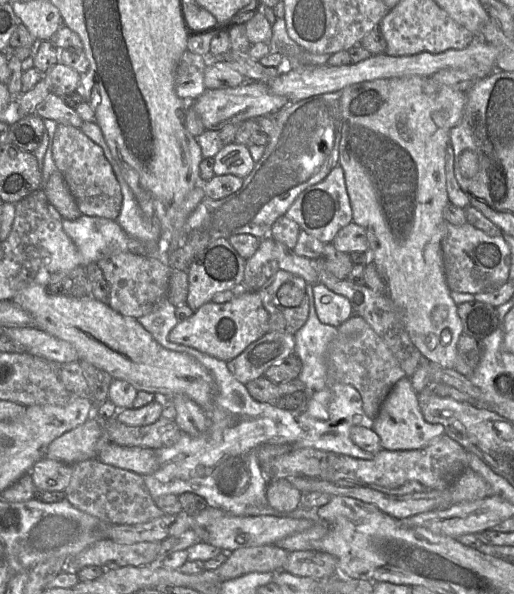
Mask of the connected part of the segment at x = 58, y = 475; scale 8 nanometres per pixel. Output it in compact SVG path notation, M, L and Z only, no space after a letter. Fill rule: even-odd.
M43 458L30 470L38 491L64 491L71 479L73 465Z

